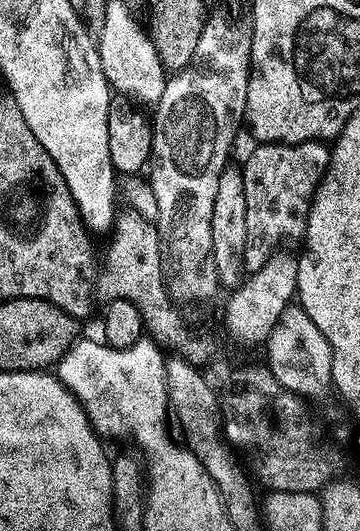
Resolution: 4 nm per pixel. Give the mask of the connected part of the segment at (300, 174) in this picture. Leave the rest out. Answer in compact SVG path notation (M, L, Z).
M323 141L259 143L256 148L241 163L248 230L244 265L248 272L266 265L282 243L302 240L306 236L311 202L331 160L331 147Z

